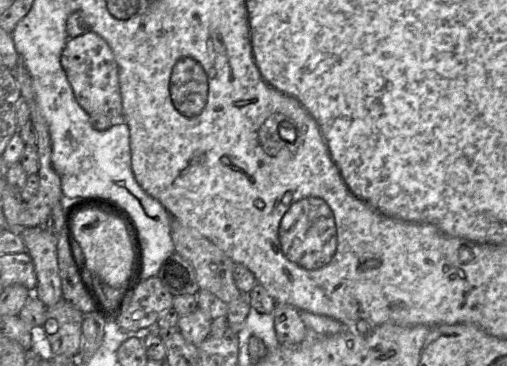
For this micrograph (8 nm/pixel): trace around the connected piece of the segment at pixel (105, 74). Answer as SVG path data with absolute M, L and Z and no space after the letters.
M94 31L69 38L61 53L61 65L74 96L83 110L90 114L104 114L112 120L122 120L122 97L119 72L108 43Z

